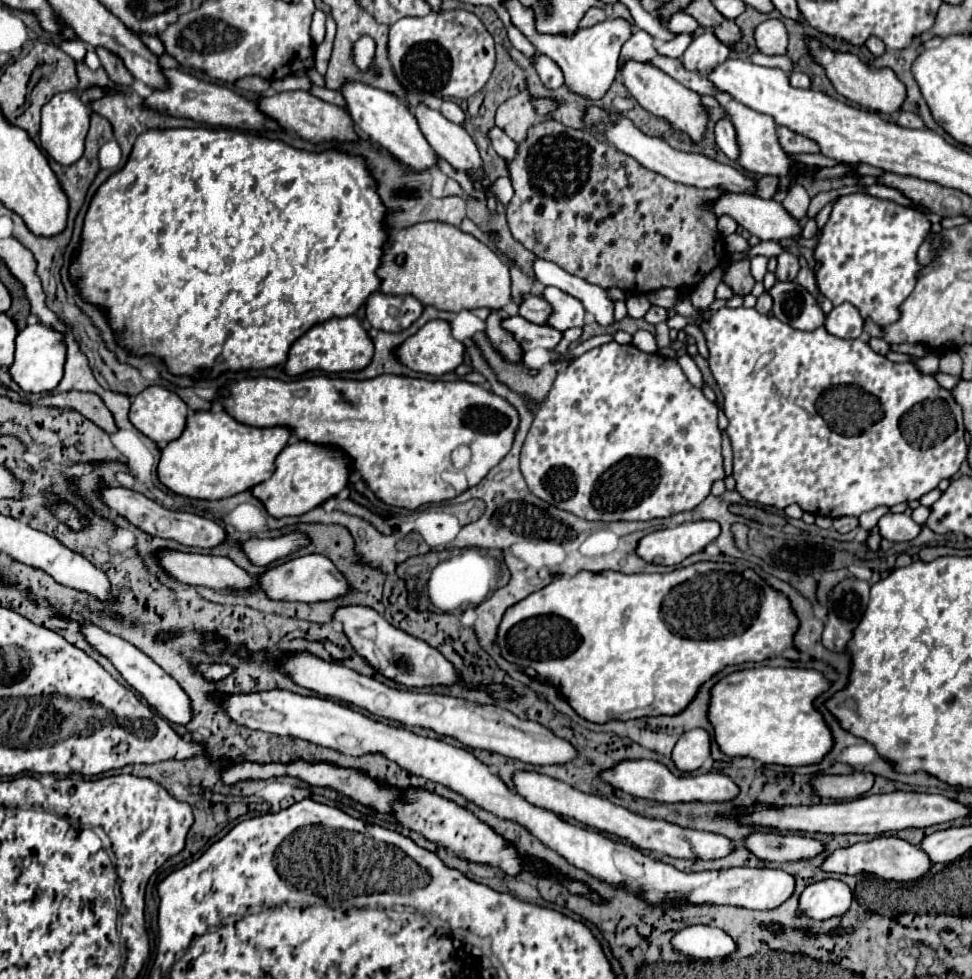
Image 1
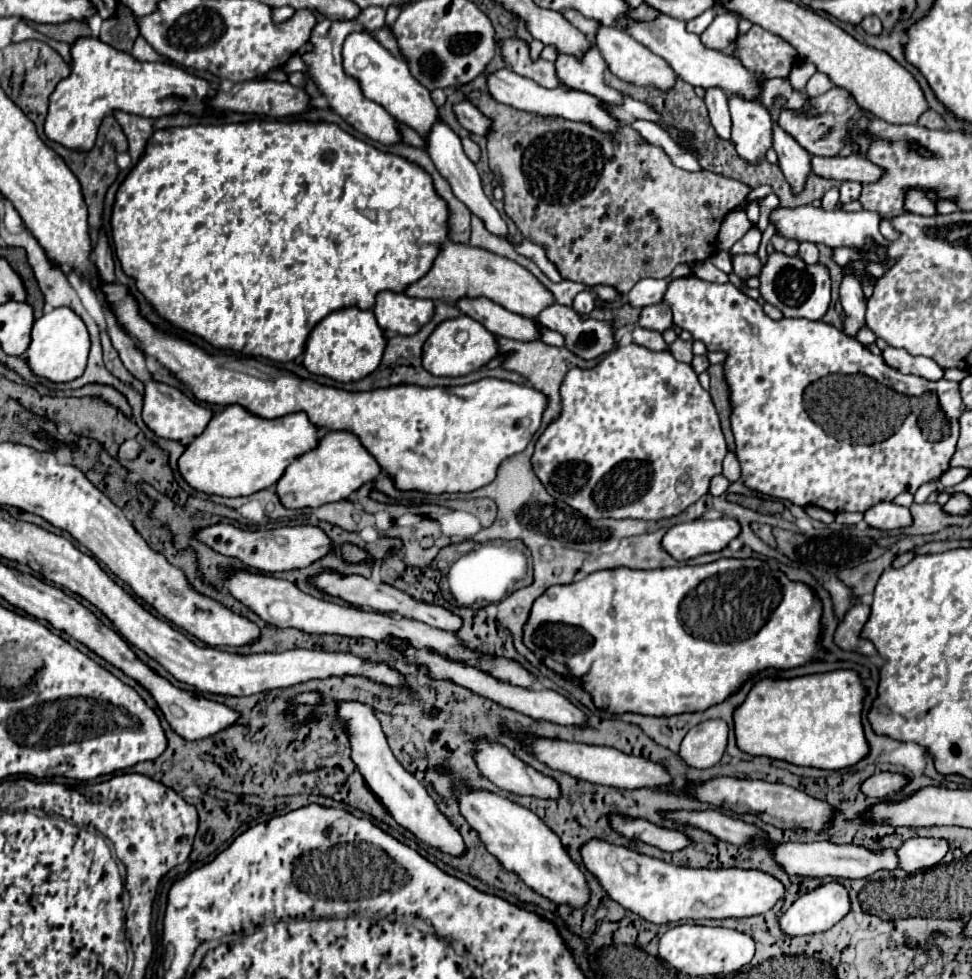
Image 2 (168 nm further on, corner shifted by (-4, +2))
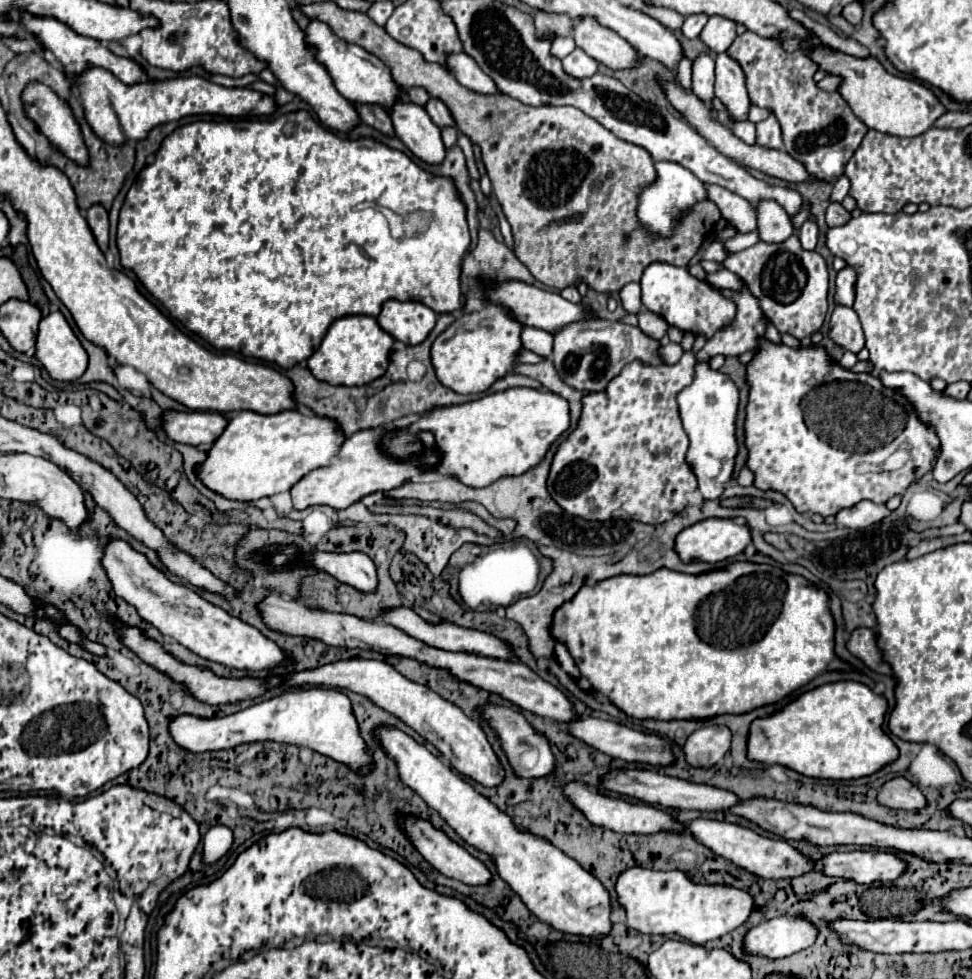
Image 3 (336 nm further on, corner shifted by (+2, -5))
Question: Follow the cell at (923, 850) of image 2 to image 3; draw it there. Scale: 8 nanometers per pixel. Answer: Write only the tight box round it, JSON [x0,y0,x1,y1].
[815,850,905,884]

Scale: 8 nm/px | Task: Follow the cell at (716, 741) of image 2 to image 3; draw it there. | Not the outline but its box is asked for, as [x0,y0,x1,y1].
[683,726,731,768]

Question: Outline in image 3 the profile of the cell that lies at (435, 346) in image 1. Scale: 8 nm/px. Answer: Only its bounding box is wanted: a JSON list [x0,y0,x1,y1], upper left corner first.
[431,304,523,394]

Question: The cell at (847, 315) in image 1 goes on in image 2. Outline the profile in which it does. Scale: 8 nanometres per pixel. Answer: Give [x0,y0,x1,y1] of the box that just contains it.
[839,275,867,335]

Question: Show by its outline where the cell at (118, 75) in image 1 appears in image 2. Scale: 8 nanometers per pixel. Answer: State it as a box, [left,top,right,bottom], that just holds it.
[99,5,139,53]

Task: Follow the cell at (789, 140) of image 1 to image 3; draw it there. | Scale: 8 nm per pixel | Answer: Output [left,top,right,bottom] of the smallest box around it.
[727,30,869,182]

